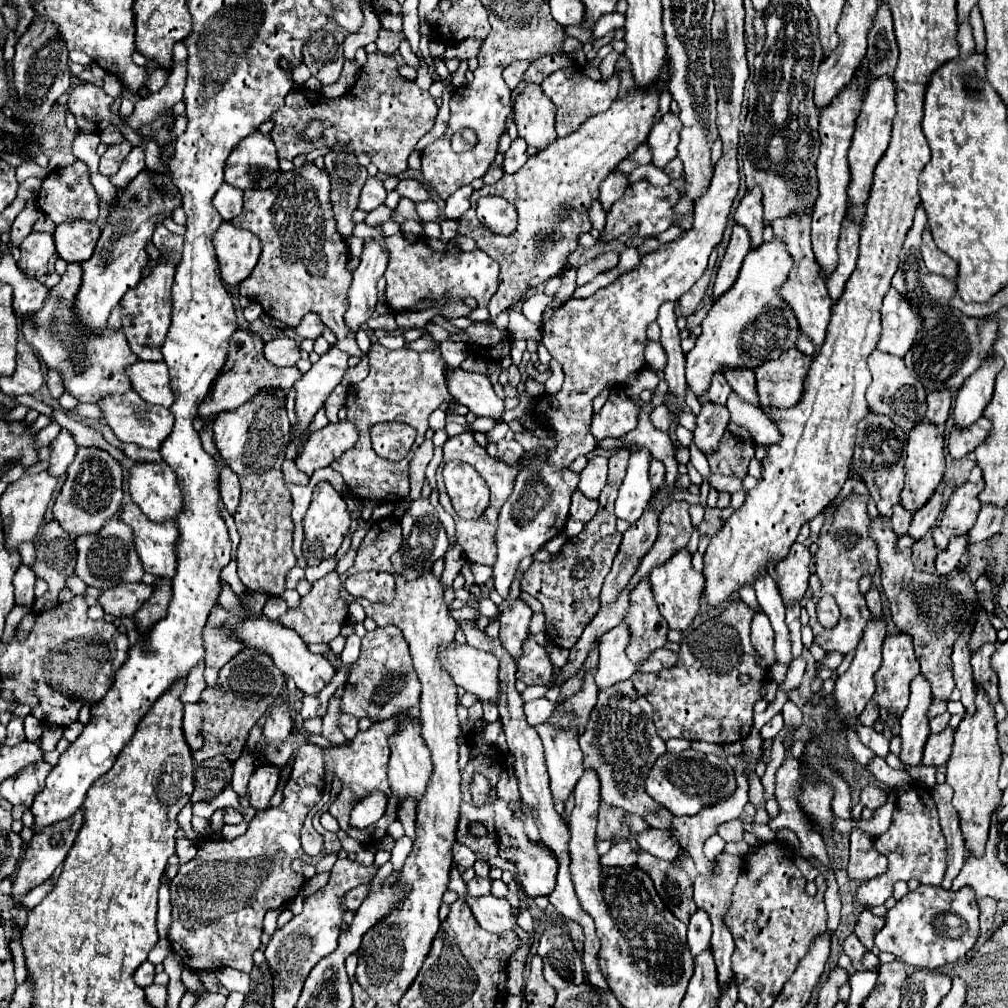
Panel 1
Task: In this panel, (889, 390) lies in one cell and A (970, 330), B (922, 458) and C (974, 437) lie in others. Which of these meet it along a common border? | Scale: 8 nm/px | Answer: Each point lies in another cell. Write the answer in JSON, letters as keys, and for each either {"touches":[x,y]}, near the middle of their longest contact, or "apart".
{"A":{"touches":[914,375]},"B":{"touches":[916,425]},"C":"apart"}

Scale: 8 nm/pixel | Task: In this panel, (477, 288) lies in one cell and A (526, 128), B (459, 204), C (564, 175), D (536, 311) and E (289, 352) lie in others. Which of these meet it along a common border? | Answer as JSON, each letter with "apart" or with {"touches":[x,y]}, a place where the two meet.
{"A":"apart","B":"apart","C":{"touches":[498,273]},"D":"apart","E":"apart"}

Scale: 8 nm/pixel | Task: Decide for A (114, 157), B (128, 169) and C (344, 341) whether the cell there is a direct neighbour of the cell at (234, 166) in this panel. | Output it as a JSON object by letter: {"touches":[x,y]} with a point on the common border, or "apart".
{"A":"apart","B":"apart","C":{"touches":[266,187]}}

